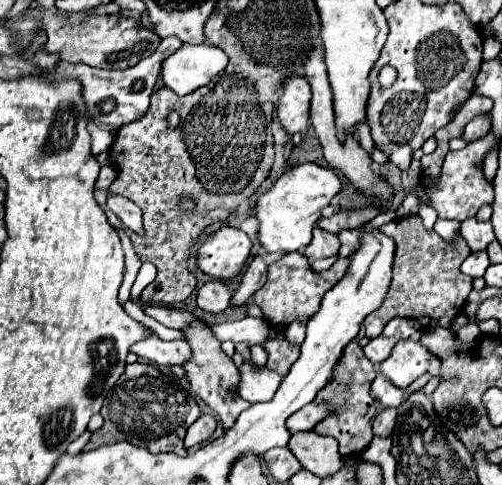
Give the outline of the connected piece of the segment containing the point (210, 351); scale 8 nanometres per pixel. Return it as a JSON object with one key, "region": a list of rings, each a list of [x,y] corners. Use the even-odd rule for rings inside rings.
{"region":[[[191,322],[191,326],[183,328],[181,332],[183,332],[185,340],[191,344],[191,352],[193,352],[191,358],[183,364],[183,368],[187,372],[187,378],[191,382],[191,390],[201,400],[205,400],[205,404],[209,408],[213,408],[219,414],[219,418],[221,418],[225,428],[231,428],[235,424],[237,416],[251,406],[241,396],[239,398],[231,398],[229,396],[229,388],[233,388],[233,386],[237,388],[239,386],[239,368],[233,364],[233,360],[229,356],[223,354],[221,342],[213,336],[209,324],[205,324],[205,322]]]}

